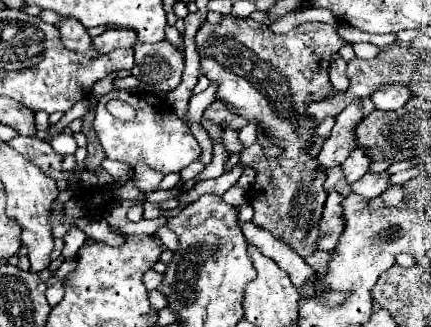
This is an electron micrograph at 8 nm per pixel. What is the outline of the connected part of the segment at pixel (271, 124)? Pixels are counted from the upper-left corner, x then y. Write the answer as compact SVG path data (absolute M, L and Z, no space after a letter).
M225 16L221 24L205 22L197 32L201 72L207 74L211 82L219 84L217 100L225 102L231 108L231 112L247 118L249 122L257 122L257 130L263 136L267 136L271 144L283 148L283 152L277 158L267 158L259 142L251 144L241 152L239 162L245 166L251 166L257 172L253 186L247 190L247 198L255 208L253 224L267 228L273 236L291 244L291 248L295 248L295 252L299 252L299 256L303 258L311 256L317 250L319 220L327 200L327 192L323 188L327 174L319 168L317 156L309 154L311 148L315 146L313 136L317 130L317 124L315 124L317 120L307 114L307 102L325 100L327 96L333 94L333 86L329 82L329 64L331 64L331 56L339 52L341 46L345 44L347 42L337 34L335 26L321 24L321 22L307 22L293 28L287 34L273 34L265 24L255 22L251 18Z

